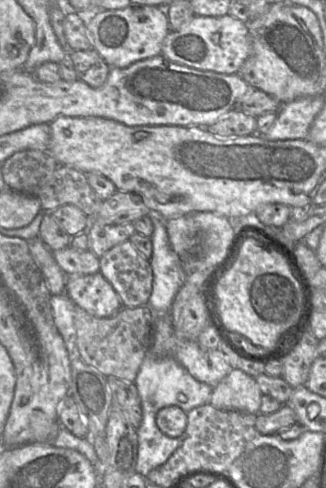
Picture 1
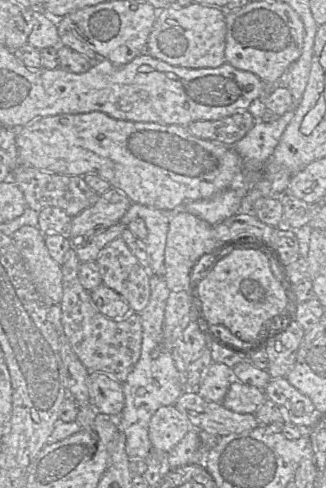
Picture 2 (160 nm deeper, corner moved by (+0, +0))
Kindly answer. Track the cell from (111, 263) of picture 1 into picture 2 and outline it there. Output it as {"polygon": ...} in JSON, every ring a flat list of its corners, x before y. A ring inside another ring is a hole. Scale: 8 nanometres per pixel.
{"polygon":[[121,237,108,243,95,260,102,278,102,284,114,290,129,305,132,312,141,312,145,309,150,298,150,272,142,265,130,251]]}

